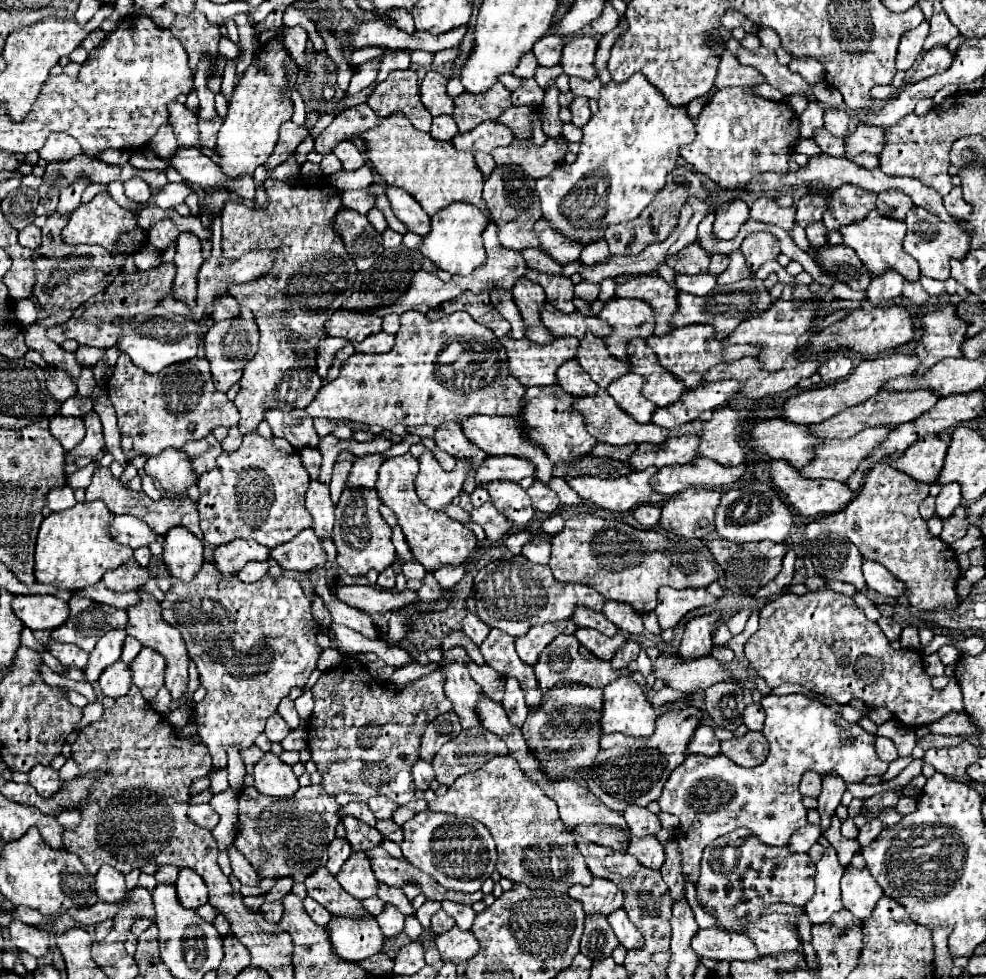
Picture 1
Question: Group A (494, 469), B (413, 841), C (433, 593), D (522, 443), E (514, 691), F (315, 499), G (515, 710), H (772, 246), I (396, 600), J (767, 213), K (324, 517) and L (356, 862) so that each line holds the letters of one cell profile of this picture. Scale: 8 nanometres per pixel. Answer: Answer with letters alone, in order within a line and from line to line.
A
B
C
D
E G
F K
H
I
J
L

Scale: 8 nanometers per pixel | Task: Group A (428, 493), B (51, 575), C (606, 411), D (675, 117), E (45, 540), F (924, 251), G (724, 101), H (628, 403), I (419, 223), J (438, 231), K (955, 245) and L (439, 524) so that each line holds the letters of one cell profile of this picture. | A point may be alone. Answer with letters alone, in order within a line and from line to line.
A
B E
C
D
F K
G
H
I
J
L

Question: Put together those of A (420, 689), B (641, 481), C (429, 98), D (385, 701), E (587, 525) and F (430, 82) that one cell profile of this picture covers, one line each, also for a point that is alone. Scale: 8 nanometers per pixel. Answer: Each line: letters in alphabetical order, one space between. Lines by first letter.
A D
B
C F
E

